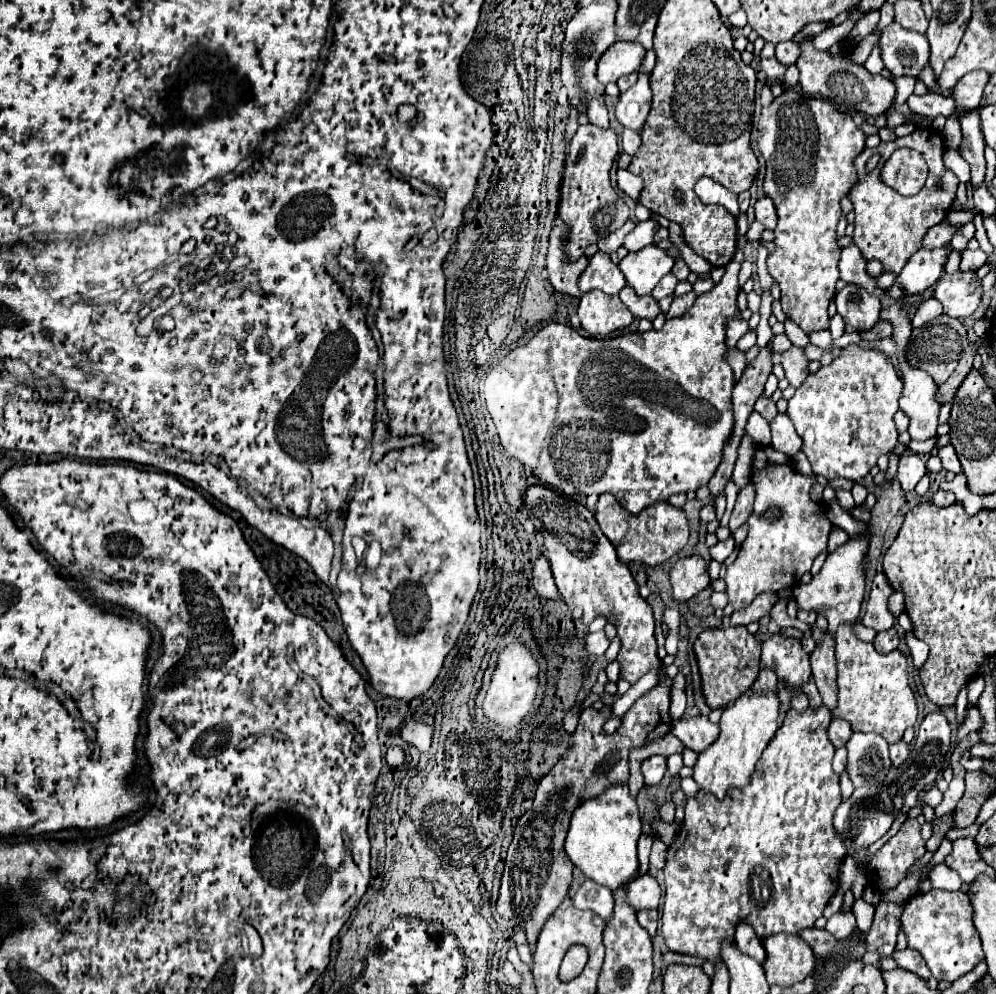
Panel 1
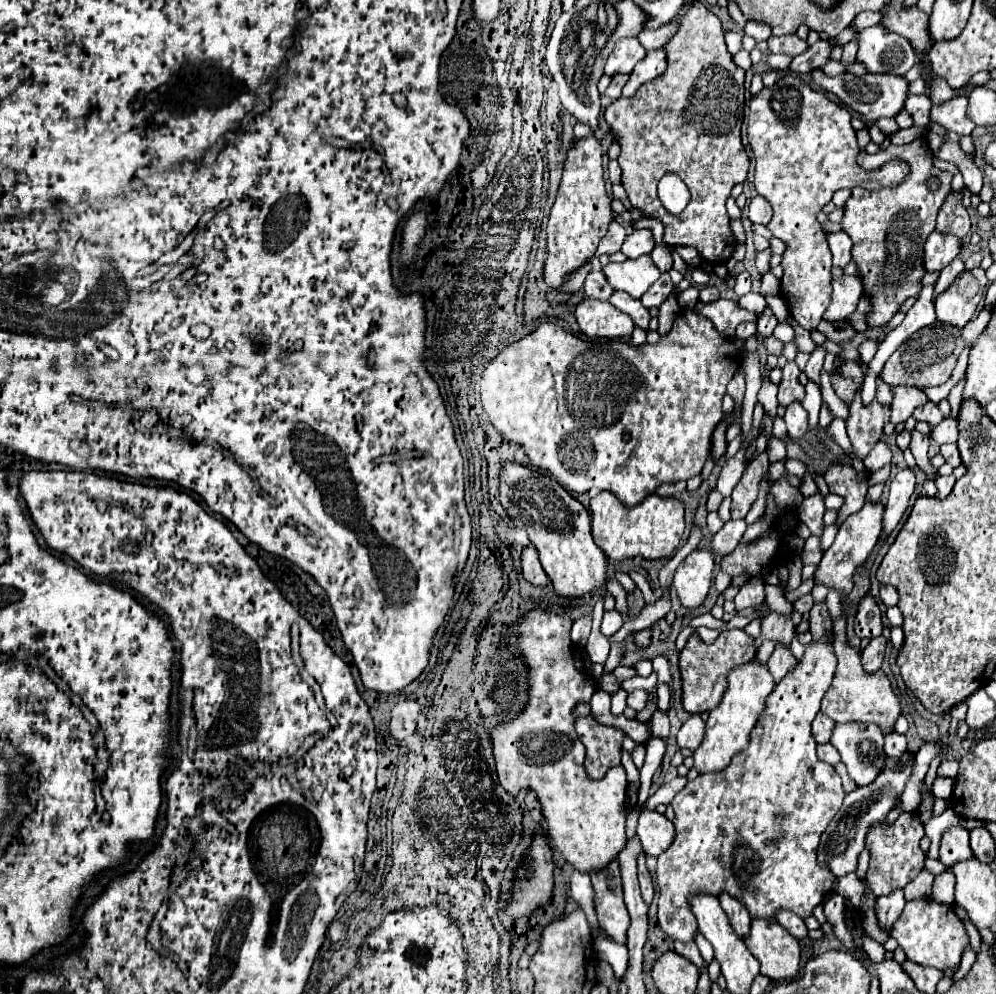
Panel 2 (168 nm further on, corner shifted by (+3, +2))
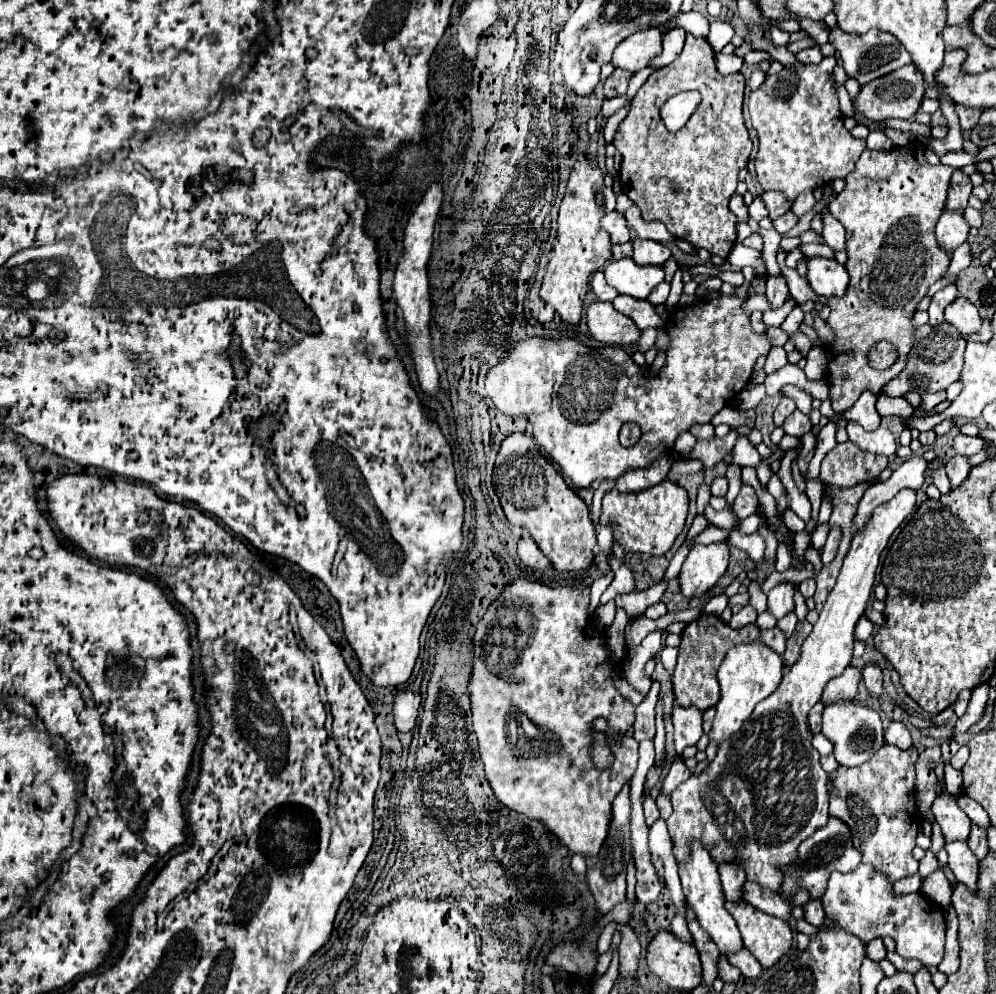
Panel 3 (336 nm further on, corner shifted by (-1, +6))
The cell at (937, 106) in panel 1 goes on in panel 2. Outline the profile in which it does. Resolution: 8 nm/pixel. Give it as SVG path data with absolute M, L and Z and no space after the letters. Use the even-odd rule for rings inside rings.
M964 96L952 98L952 102L944 102L944 106L932 106L930 118L932 122L942 124L946 130L958 132L958 134L970 134L974 130L974 124L966 116L968 100Z

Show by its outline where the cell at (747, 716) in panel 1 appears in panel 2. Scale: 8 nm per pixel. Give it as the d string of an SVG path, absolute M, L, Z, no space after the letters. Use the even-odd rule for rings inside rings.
M748 662L744 666L738 666L728 674L728 690L726 690L720 706L710 712L710 718L706 722L704 742L694 752L694 768L700 774L718 772L718 770L728 768L732 758L740 750L748 748L748 738L750 738L752 730L756 728L760 714L764 712L766 700L772 694L774 686L776 686L776 682L770 676L768 668L760 666L756 662Z

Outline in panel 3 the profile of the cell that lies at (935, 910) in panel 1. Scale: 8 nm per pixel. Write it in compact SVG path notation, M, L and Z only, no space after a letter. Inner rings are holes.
M860 864L848 874L830 874L822 906L828 920L836 922L850 934L856 934L864 944L874 938L890 936L902 958L916 958L924 966L938 966L944 956L946 922L942 908L932 900L926 900L920 892L894 894L894 884L888 876L870 864Z

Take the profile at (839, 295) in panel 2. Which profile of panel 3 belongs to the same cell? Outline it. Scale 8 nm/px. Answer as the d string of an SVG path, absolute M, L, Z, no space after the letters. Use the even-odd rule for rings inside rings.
M812 256L808 258L808 284L818 296L844 296L848 288L848 272L842 264L822 258L822 256Z

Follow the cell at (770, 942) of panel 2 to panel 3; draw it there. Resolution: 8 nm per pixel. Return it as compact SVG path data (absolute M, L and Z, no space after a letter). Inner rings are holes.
M726 902L726 910L738 924L744 948L754 954L762 968L774 966L784 954L792 950L792 928L780 918L772 918L754 906L732 906Z

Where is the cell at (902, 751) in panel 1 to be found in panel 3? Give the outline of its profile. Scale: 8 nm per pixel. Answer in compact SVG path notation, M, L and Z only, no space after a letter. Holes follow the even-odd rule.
M890 722L888 728L884 730L884 740L888 744L894 744L898 746L900 750L908 750L912 746L912 740L910 740L910 732L906 730L906 726L902 722Z

